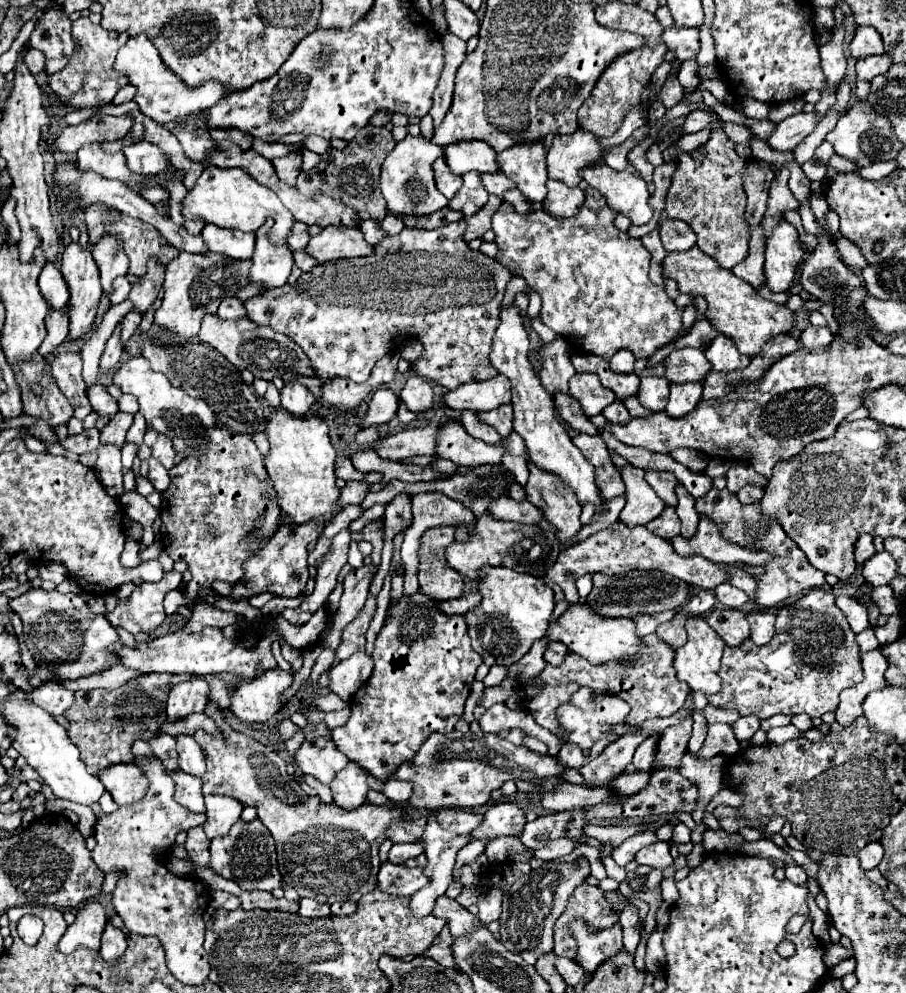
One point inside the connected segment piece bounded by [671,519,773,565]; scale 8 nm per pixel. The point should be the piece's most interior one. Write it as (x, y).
(709, 541)

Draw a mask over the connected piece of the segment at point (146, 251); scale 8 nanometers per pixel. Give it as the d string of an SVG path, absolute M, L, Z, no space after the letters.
M89 205L89 207L83 209L83 213L85 213L85 219L87 219L87 229L89 229L89 245L97 245L101 235L113 233L113 237L117 237L121 241L123 251L129 257L129 275L145 277L147 261L151 257L157 257L163 265L167 265L179 253L179 249L173 249L171 245L159 245L161 243L161 233L157 229L153 229L153 225L137 221L137 219L117 211L117 209L109 209L107 205Z

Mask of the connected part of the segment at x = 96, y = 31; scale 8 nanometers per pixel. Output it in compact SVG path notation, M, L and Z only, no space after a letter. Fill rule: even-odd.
M89 19L73 21L71 33L77 43L77 49L71 55L67 67L49 77L49 87L61 101L71 107L101 107L109 103L123 85L127 85L127 77L113 69L113 61L117 57L117 49L125 45L125 41L129 41L129 35L107 31L101 25L93 25Z

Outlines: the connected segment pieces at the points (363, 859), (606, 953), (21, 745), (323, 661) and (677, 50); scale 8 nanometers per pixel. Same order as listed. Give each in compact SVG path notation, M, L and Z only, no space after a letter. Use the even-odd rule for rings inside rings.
M209 701L205 713L211 715L223 731L229 731L229 745L213 739L205 731L195 733L207 761L203 793L233 797L243 805L257 809L257 817L275 839L283 881L293 887L299 897L329 905L335 901L359 901L365 893L373 891L381 867L379 845L385 841L385 827L393 819L401 819L401 811L371 803L365 803L355 811L343 811L335 803L323 803L319 797L311 797L299 787L299 783L285 771L285 761L279 753L233 731L213 701ZM255 757L263 757L263 779L261 761L255 763Z
M577 917L577 921L569 923L569 931L577 941L575 961L589 973L595 973L605 959L623 949L623 927L619 921L607 929L593 929L583 917Z
M7 701L3 705L3 713L9 725L17 727L17 735L13 739L13 747L27 759L27 763L43 777L43 781L51 787L51 791L67 801L81 805L95 805L101 793L101 781L95 775L89 775L85 763L79 759L79 749L69 741L67 731L49 715L45 709L37 705L29 705L29 701Z
M323 647L321 655L319 655L319 659L317 659L317 663L313 665L313 671L311 671L311 683L315 688L317 687L317 681L319 679L319 675L321 675L323 671L327 671L327 669L331 667L333 659L335 659L335 649L329 649L329 647Z
M673 25L661 33L661 41L679 61L691 59L699 53L699 29L681 29Z

